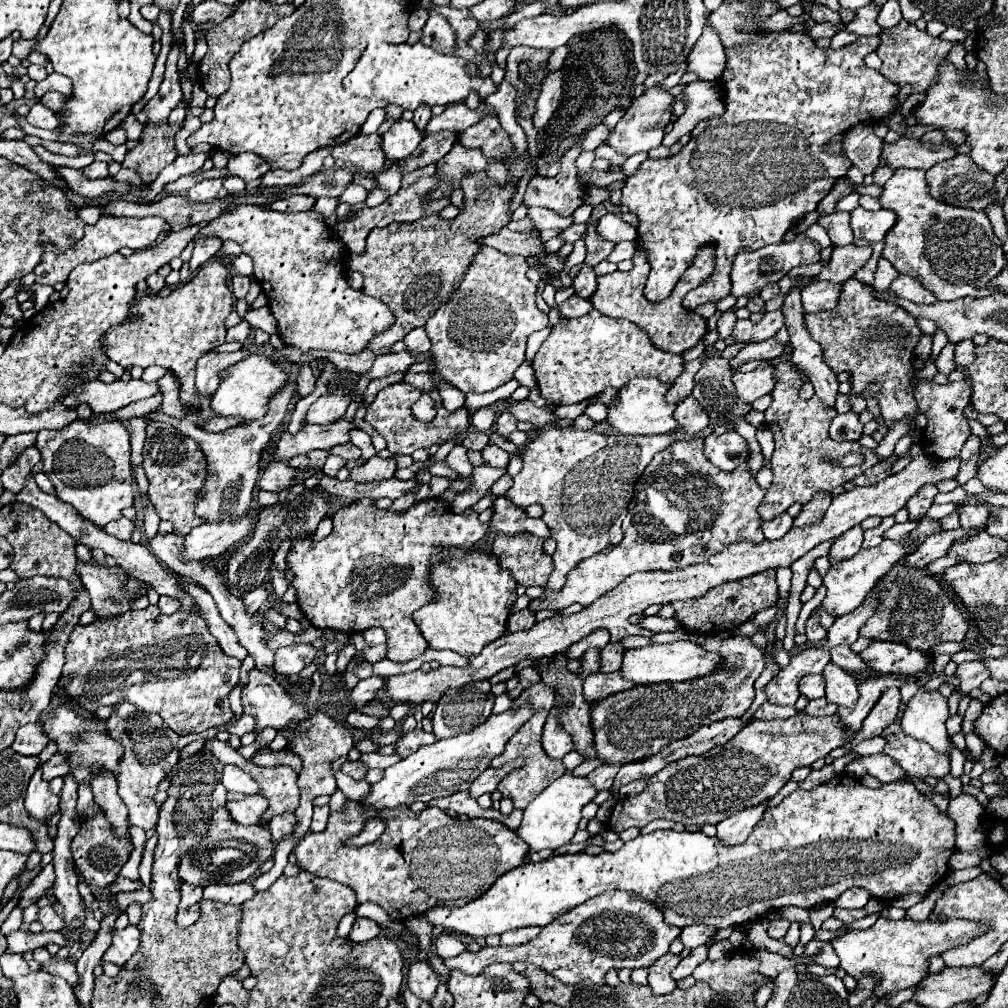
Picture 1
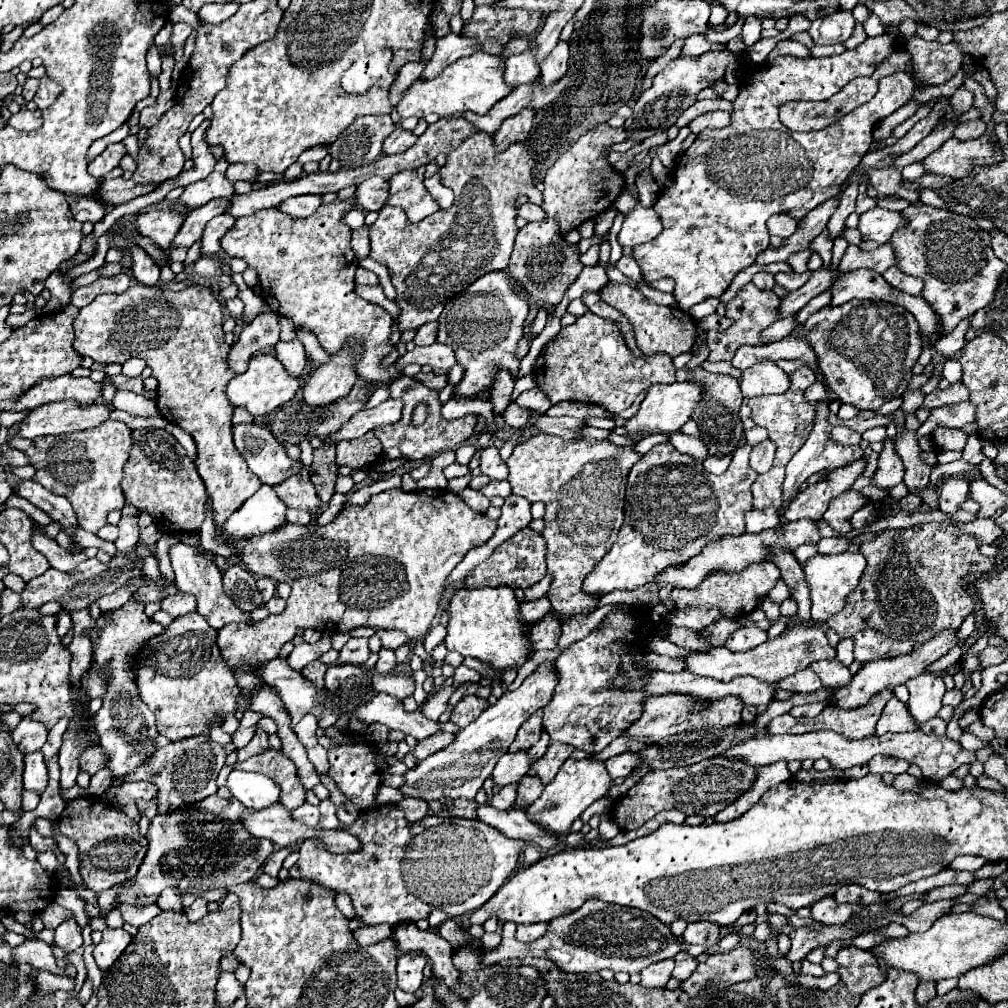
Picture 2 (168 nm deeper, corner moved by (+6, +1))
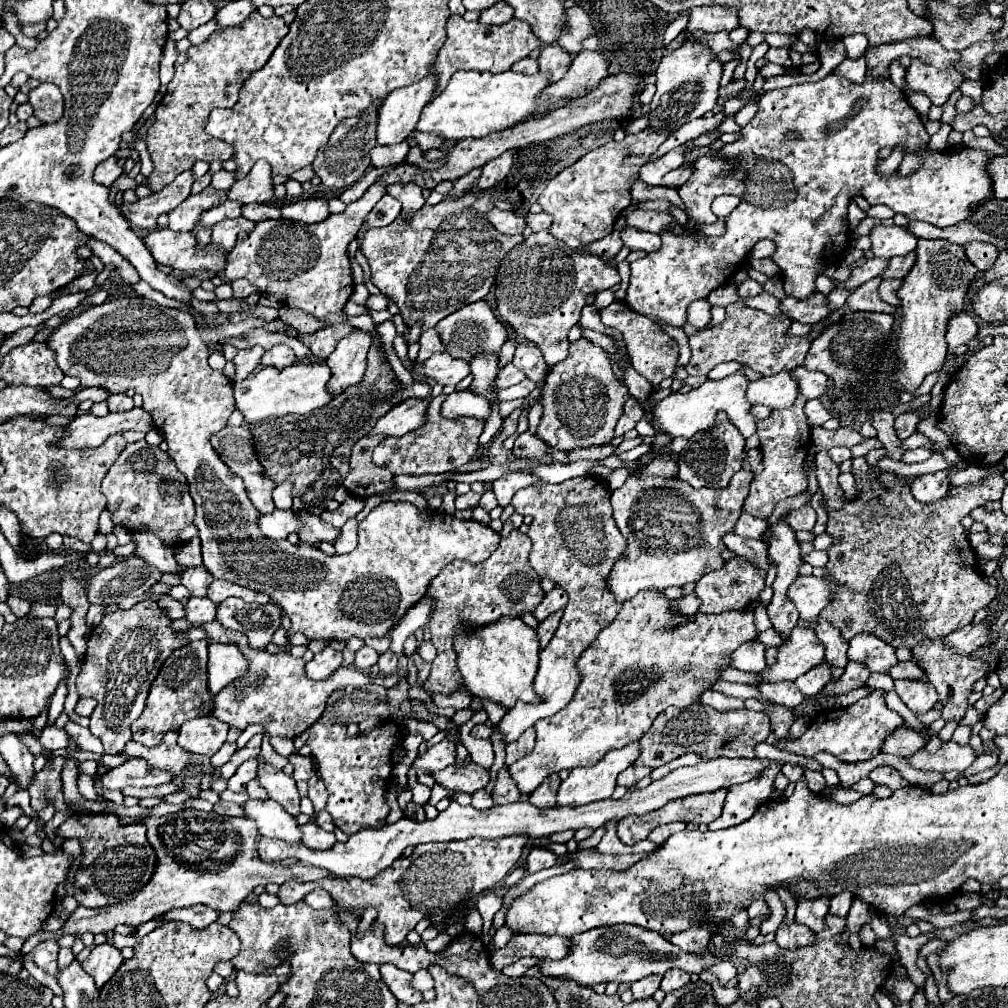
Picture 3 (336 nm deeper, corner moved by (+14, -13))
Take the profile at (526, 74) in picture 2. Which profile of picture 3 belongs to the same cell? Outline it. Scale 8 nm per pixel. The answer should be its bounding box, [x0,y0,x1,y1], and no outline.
[513,58,539,74]

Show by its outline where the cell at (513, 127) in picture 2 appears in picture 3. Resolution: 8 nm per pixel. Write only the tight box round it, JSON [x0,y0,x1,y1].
[477,152,511,190]

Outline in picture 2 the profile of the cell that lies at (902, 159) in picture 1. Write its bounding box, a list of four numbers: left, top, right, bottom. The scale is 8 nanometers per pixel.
[921,136,1001,178]

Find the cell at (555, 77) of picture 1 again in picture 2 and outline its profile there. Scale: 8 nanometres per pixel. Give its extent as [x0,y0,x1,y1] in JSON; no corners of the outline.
[541,40,569,88]

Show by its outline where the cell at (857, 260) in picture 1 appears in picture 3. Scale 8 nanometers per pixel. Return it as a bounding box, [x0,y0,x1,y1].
[883,252,917,278]

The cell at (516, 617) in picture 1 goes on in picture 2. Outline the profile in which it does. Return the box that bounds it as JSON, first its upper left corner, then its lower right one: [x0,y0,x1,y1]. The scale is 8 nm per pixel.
[519,596,551,624]

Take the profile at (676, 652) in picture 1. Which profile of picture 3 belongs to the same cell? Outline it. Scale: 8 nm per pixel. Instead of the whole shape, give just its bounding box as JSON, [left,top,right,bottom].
[763,626,825,682]

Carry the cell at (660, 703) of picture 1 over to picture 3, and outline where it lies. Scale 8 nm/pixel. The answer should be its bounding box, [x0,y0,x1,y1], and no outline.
[733,642,765,672]

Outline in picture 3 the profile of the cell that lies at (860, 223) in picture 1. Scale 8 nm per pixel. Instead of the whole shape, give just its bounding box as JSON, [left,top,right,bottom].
[871,226,917,258]

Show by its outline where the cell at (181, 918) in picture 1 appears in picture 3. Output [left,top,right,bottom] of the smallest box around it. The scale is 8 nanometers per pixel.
[159,906,219,928]

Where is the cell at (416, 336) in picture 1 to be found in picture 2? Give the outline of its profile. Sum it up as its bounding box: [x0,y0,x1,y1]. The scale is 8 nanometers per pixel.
[415,322,437,346]

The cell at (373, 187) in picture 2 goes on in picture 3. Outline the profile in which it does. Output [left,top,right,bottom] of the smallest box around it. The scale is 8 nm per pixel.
[367,194,401,228]

